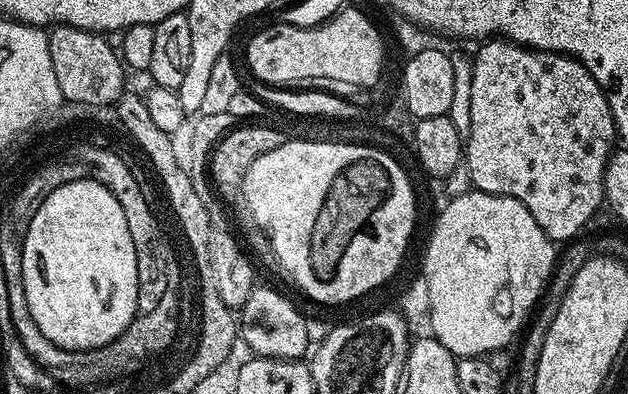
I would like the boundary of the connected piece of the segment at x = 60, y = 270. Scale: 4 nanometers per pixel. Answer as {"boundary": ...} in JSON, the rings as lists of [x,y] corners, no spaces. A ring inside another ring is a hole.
{"boundary":[[[94,179],[67,182],[44,196],[26,232],[21,242],[23,253],[19,263],[23,269],[25,299],[37,327],[41,327],[45,336],[62,349],[89,351],[113,343],[113,339],[127,330],[139,309],[137,251],[121,203],[117,203],[111,192]]]}

